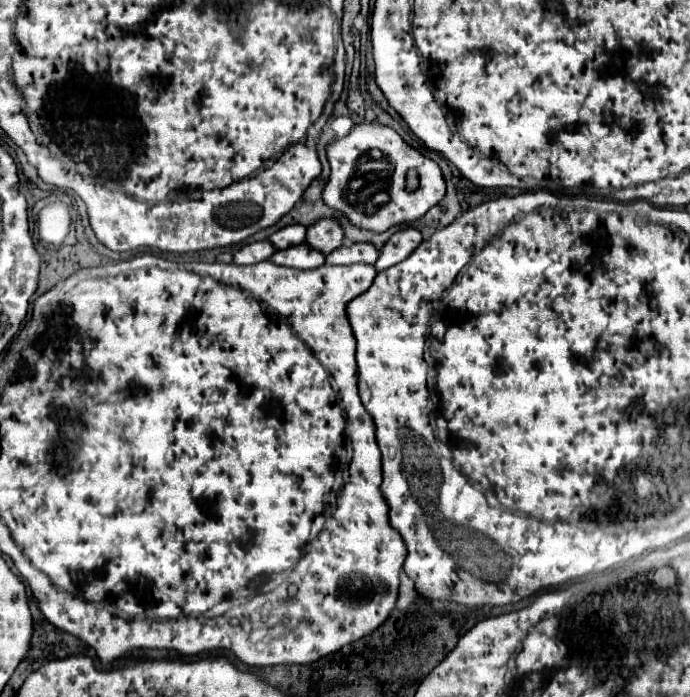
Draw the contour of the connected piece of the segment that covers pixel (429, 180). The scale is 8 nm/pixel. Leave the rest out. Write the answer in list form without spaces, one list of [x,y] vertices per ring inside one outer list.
[[[372,121],[356,123],[346,137],[336,139],[326,147],[326,155],[332,173],[322,191],[322,201],[344,213],[358,229],[384,233],[392,225],[414,223],[446,195],[440,167],[420,151],[406,145],[388,125]]]

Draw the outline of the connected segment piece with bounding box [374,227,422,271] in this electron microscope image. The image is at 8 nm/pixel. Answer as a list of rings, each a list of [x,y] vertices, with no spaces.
[[[406,227],[396,231],[382,249],[382,255],[376,261],[376,271],[384,271],[400,261],[404,261],[418,245],[422,243],[422,233],[414,227]]]

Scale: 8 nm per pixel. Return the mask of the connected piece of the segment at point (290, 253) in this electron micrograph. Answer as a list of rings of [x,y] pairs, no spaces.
[[[306,243],[302,245],[294,245],[288,247],[284,251],[276,251],[270,257],[272,263],[282,265],[282,267],[294,267],[294,269],[318,269],[320,265],[324,265],[324,255],[312,247],[308,247]]]

